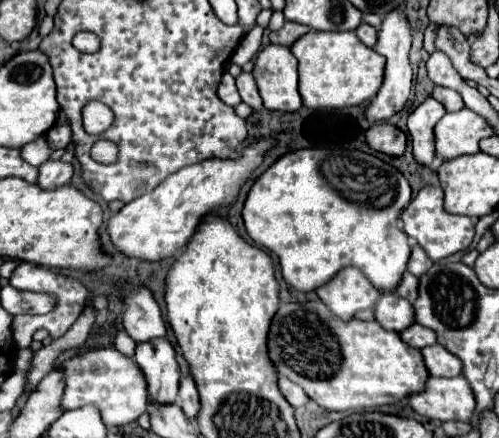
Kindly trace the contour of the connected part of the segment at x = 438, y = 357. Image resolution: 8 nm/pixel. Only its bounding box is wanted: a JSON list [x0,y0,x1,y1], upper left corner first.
[421,344,461,378]

